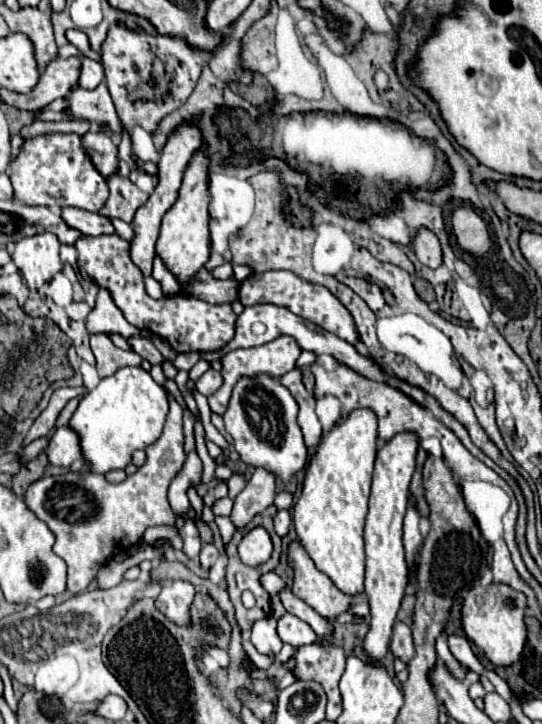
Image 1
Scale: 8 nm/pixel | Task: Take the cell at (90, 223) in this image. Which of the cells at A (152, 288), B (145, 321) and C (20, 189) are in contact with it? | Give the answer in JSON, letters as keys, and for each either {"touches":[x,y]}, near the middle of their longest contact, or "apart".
{"A":"apart","B":{"touches":[100,234]},"C":{"touches":[79,208]}}

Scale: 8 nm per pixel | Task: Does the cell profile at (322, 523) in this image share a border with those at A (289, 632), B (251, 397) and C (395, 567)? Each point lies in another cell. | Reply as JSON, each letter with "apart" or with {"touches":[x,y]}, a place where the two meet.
{"A":"apart","B":{"touches":[306,463]},"C":{"touches":[365,517]}}

